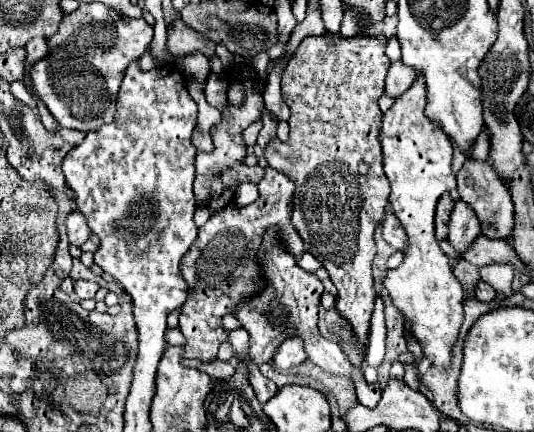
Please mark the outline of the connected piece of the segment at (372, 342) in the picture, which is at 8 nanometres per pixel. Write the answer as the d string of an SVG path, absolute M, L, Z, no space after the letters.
M381 297L375 299L375 311L371 317L371 331L369 331L369 345L367 345L367 365L379 367L385 357L385 315L383 315L383 301Z

